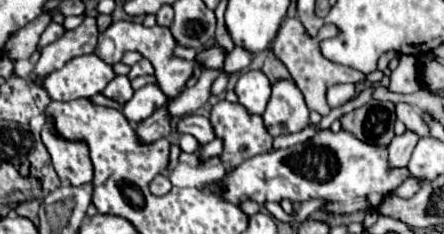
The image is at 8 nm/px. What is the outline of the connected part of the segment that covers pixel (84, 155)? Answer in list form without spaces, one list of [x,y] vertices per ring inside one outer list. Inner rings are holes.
[[[45,118],[41,138],[51,154],[53,168],[61,180],[67,180],[71,186],[83,186],[93,180],[93,164],[85,144],[69,142],[55,136],[49,118]]]

